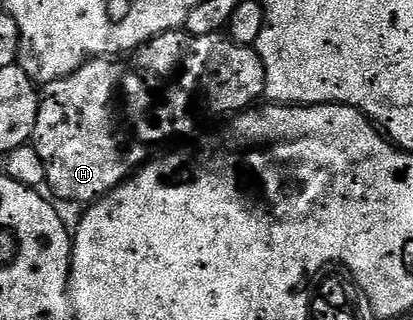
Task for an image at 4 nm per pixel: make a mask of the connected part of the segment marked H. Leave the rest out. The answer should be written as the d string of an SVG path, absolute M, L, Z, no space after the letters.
M184 29L169 30L134 50L128 61L91 58L71 72L71 76L44 83L31 144L47 168L45 186L48 189L53 189L65 202L92 204L123 184L155 152L173 144L168 142L195 133L212 118L225 120L250 109L264 92L265 65L254 47L234 42L224 33L195 36L186 34Z

